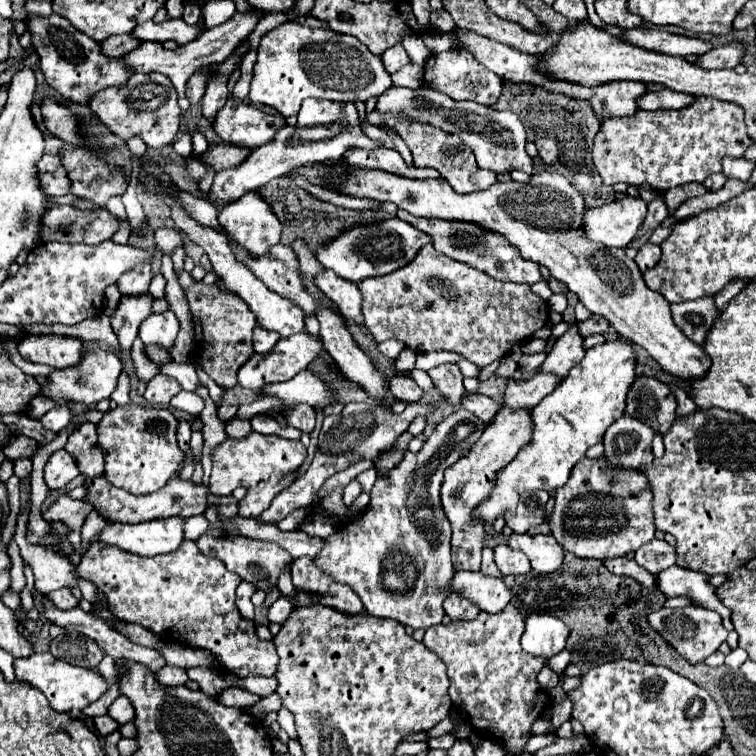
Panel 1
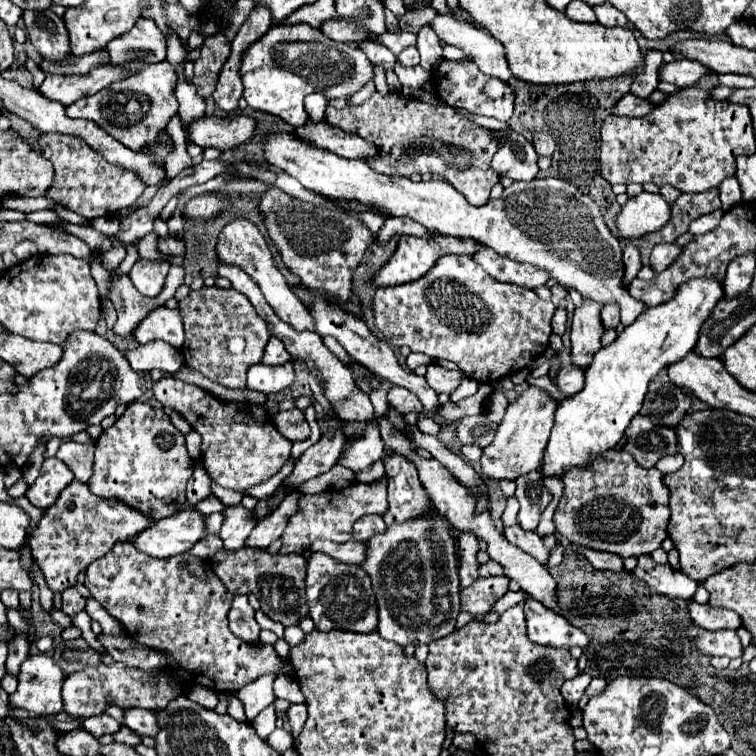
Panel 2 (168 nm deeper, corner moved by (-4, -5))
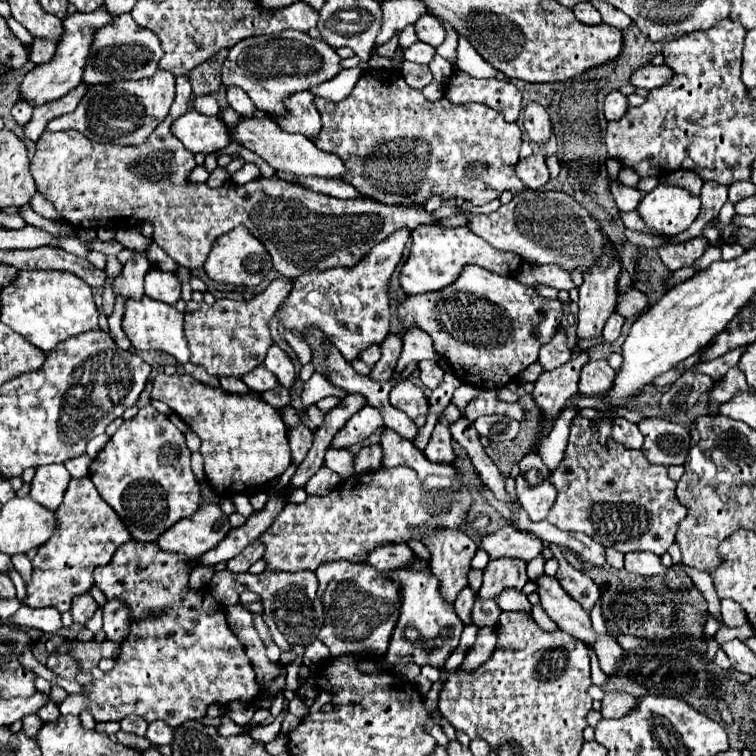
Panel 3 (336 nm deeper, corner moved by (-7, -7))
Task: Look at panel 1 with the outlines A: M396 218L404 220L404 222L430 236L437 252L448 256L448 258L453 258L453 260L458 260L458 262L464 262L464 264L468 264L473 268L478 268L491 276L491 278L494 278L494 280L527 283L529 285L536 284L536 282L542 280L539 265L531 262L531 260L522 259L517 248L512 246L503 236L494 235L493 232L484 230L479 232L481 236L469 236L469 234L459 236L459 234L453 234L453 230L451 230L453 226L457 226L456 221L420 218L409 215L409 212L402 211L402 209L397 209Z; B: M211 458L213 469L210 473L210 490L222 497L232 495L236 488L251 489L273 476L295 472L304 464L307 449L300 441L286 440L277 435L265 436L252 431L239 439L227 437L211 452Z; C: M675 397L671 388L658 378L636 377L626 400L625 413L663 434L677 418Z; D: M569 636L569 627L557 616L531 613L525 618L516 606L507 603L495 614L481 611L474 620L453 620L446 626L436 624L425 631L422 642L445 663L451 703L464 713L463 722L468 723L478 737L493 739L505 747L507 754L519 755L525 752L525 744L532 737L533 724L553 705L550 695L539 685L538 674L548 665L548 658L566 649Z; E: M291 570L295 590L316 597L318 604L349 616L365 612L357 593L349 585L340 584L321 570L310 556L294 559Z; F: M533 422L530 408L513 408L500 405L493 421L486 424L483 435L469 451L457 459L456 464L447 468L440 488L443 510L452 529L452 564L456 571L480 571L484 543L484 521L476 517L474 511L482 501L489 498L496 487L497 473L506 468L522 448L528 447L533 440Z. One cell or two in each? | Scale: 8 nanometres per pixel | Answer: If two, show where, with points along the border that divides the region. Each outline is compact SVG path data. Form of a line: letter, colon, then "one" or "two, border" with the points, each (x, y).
A: one
B: one
C: one
D: two, border (526, 618), (524, 620), (524, 630), (519, 640), (520, 645), (530, 654), (547, 659)
E: one
F: one

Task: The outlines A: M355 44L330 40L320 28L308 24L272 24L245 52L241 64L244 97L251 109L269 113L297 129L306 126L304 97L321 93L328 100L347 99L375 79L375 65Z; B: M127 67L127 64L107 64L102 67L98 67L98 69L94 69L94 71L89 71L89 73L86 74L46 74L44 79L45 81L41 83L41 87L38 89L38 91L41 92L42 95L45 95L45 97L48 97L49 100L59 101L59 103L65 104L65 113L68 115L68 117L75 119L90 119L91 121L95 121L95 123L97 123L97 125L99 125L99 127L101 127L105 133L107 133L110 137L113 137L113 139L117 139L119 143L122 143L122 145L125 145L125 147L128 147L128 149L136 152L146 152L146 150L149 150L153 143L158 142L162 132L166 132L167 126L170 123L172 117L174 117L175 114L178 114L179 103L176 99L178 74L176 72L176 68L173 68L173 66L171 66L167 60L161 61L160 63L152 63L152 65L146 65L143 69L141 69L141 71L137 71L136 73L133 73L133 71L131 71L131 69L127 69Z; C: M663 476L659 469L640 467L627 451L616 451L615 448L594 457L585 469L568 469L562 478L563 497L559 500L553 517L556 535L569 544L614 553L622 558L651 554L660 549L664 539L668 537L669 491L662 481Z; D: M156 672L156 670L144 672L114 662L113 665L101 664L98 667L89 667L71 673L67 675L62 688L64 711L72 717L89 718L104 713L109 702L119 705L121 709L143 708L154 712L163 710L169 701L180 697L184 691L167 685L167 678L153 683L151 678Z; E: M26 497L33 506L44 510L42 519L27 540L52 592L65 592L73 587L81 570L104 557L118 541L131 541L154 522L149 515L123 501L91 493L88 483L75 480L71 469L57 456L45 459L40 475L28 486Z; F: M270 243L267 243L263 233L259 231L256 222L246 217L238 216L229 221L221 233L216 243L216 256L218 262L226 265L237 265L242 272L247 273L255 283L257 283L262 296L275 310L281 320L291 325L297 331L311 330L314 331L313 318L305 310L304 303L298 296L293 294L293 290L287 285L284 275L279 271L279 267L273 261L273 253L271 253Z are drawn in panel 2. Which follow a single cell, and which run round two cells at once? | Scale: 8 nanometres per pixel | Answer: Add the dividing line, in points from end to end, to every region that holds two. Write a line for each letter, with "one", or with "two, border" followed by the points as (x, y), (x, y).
A: one
B: two, border (132, 72), (123, 80), (114, 81), (108, 87), (81, 96), (66, 106)
C: one
D: one
E: two, border (74, 480), (58, 495), (44, 510)
F: one

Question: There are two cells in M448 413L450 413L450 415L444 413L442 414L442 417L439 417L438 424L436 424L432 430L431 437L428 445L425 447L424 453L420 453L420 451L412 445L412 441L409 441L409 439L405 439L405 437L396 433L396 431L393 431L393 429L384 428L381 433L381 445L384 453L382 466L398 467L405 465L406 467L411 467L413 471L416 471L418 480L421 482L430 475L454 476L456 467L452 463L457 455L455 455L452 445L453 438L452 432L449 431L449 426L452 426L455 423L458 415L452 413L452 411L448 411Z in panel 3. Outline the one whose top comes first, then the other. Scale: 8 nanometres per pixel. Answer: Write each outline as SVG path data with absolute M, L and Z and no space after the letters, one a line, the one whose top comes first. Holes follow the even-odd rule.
M452 411L448 413L450 415L444 413L442 417L439 417L438 424L432 430L428 445L425 447L425 457L432 463L452 464L457 457L452 445L453 438L449 426L455 423L458 415Z
M390 428L382 430L381 445L383 448L384 467L398 467L405 465L416 471L418 480L421 482L430 475L454 476L455 465L445 463L432 463L428 461L424 453L420 453L412 441Z

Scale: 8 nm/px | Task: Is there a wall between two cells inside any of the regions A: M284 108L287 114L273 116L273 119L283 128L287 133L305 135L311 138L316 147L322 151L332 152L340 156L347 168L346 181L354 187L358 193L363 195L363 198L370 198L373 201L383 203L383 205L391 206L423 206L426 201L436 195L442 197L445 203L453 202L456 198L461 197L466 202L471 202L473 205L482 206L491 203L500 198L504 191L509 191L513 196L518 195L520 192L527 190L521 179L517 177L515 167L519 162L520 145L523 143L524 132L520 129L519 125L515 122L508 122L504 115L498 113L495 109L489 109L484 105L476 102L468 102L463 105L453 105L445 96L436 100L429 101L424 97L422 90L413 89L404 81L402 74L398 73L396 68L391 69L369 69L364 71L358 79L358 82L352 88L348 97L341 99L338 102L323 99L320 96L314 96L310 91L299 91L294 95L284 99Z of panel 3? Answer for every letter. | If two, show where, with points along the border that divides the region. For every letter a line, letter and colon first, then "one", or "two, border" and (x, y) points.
A: two, border (315, 96), (312, 99), (312, 104), (319, 114), (321, 126), (319, 132), (311, 138)

